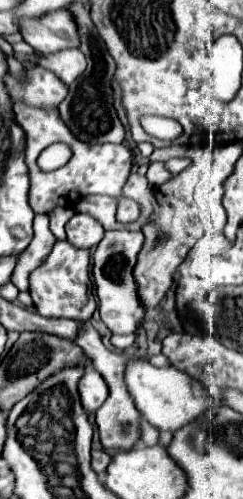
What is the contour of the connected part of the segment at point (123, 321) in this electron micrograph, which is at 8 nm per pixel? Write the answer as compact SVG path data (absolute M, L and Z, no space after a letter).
M110 230L106 232L106 238L96 246L96 266L92 268L92 274L96 278L100 318L112 334L134 334L138 322L146 316L146 306L138 296L138 286L132 274L142 244L144 244L142 232Z

